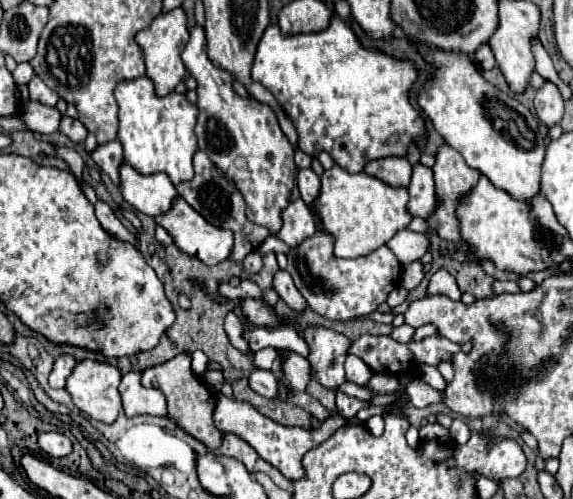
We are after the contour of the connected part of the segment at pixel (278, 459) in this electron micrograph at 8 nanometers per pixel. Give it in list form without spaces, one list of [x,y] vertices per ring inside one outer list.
[[[217,394],[217,404],[215,404],[215,412],[213,412],[213,420],[217,424],[217,428],[225,434],[225,432],[233,432],[239,438],[243,438],[245,442],[249,442],[257,454],[267,460],[269,464],[273,464],[287,480],[301,480],[305,478],[305,468],[301,468],[301,460],[305,456],[305,452],[317,448],[317,444],[321,444],[323,440],[327,440],[329,436],[333,436],[333,432],[337,432],[337,428],[349,426],[349,424],[357,424],[359,420],[349,420],[343,418],[341,414],[335,414],[331,418],[327,418],[319,428],[289,428],[283,424],[277,424],[273,420],[269,420],[267,416],[259,414],[253,406],[227,398],[223,394]]]

